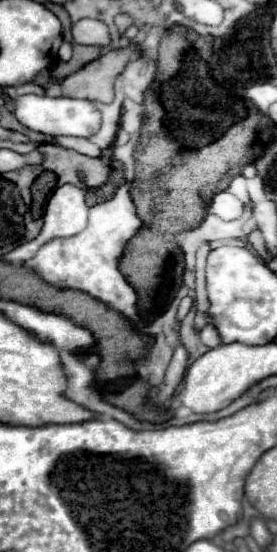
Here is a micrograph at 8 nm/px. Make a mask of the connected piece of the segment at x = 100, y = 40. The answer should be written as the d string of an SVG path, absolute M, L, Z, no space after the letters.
M81 19L73 25L73 39L81 45L109 45L111 35L107 25L97 19Z

